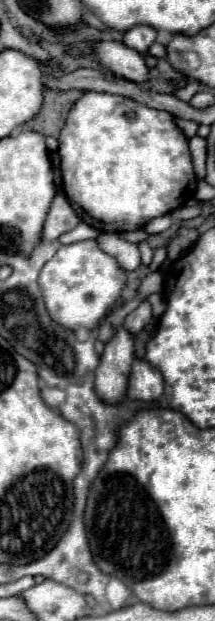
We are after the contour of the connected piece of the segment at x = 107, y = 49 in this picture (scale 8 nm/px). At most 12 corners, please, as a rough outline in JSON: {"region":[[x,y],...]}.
{"region":[[99,42],[95,60],[131,82],[149,82],[149,68],[121,42]]}

